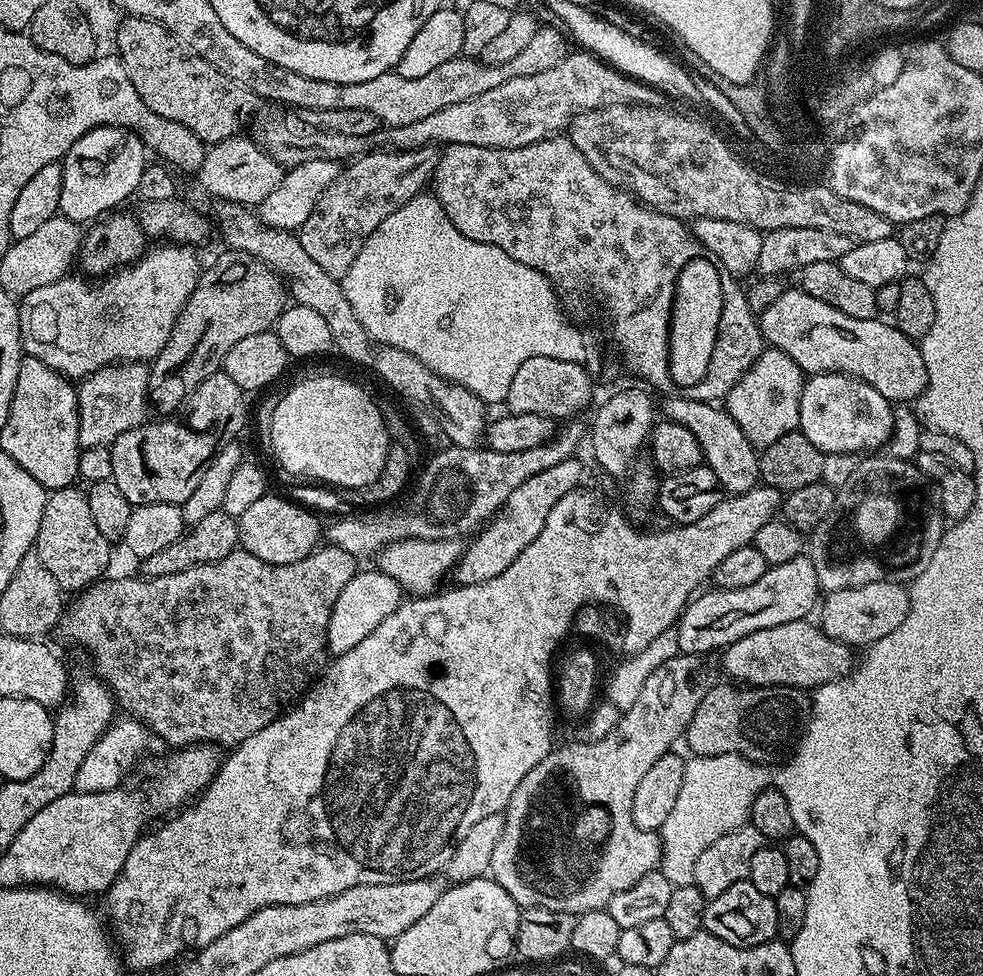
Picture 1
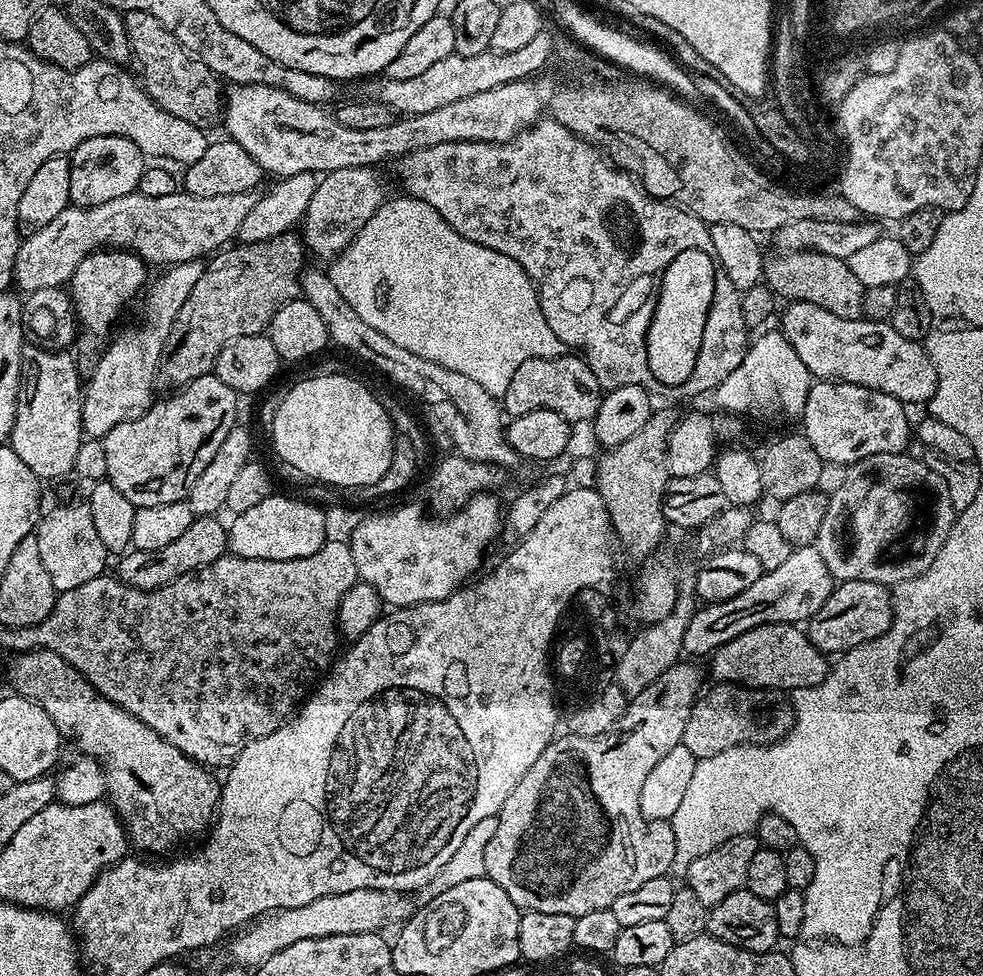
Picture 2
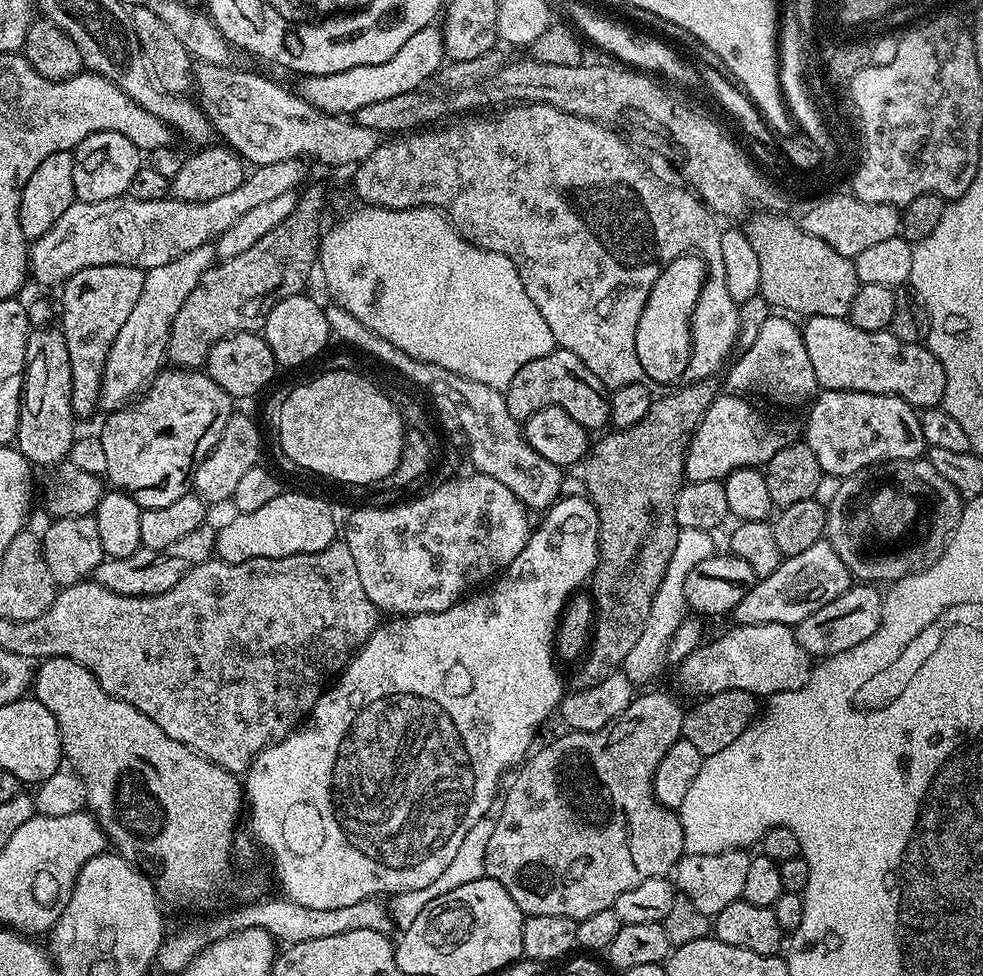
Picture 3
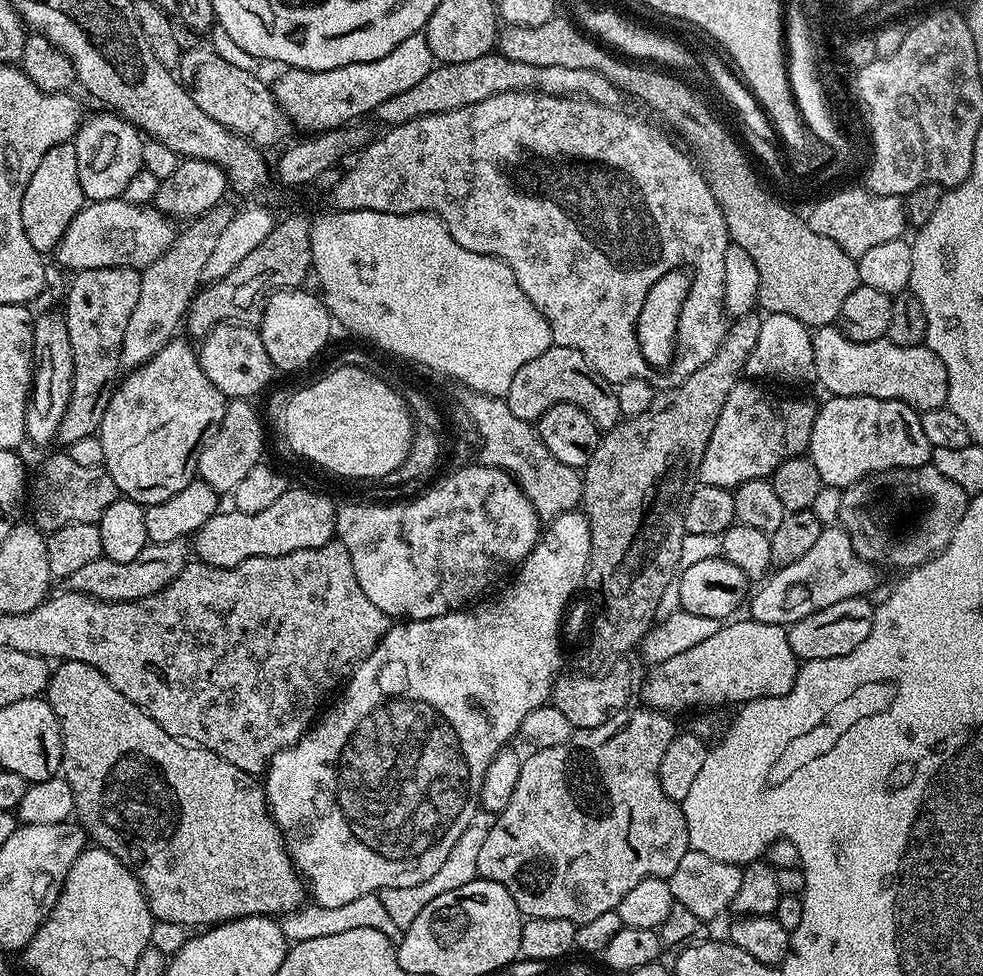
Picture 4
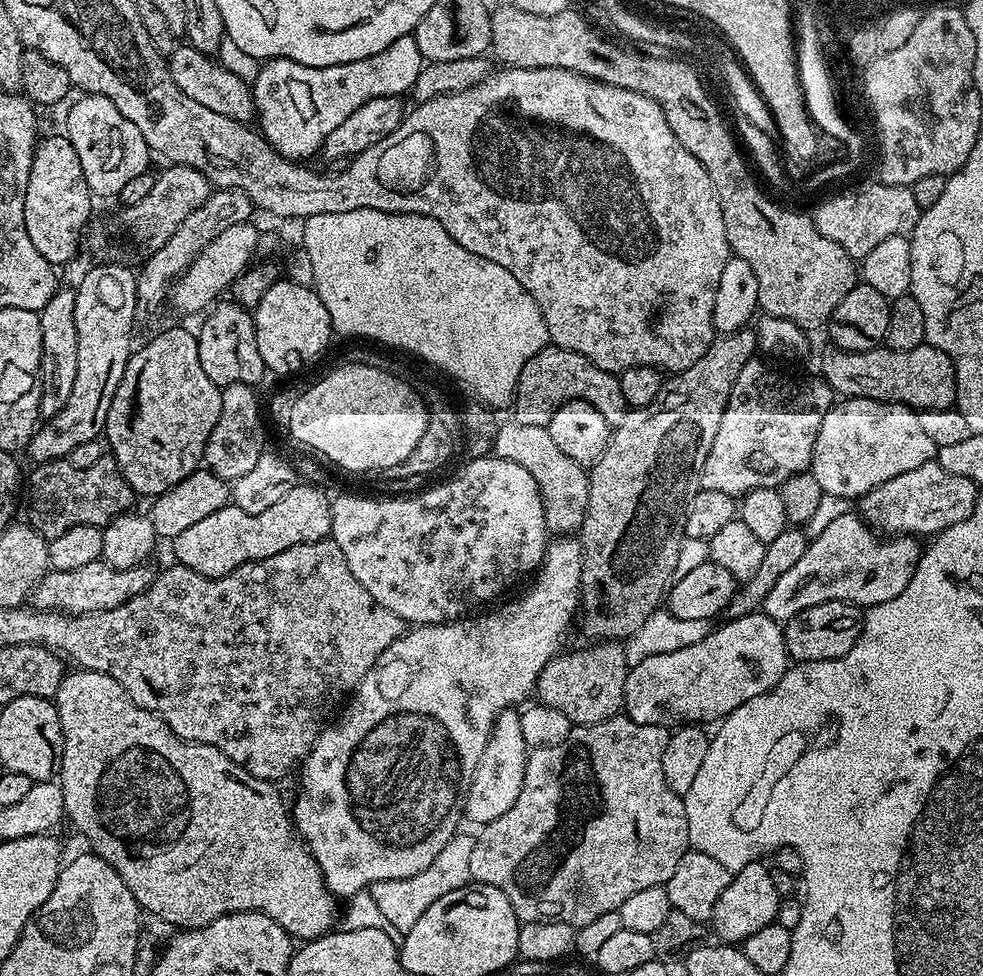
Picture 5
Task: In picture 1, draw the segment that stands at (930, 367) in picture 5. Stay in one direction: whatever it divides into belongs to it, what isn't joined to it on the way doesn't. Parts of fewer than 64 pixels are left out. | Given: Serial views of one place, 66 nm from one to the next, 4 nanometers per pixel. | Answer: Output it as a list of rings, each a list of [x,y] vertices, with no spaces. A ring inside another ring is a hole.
[[[799,286],[789,287],[782,298],[758,316],[760,335],[771,347],[790,354],[805,374],[846,374],[874,386],[882,398],[915,402],[926,390],[928,381],[920,345],[902,334],[895,323],[883,324],[882,320],[850,318],[850,314],[826,306],[826,302],[806,294]]]

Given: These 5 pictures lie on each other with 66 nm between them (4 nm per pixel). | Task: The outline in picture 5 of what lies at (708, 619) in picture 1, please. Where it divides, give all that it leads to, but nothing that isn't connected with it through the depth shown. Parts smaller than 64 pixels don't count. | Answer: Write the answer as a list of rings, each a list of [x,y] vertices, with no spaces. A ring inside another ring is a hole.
[[[855,511],[843,512],[826,526],[826,530],[822,530],[822,534],[818,534],[818,538],[810,541],[806,554],[802,554],[802,558],[798,558],[798,562],[794,562],[794,566],[790,566],[790,570],[786,570],[778,582],[774,582],[774,590],[766,594],[762,611],[771,620],[786,622],[794,618],[794,614],[802,614],[802,610],[810,610],[810,606],[818,606],[822,602],[845,600],[864,610],[875,604],[890,602],[890,598],[898,598],[898,594],[906,590],[910,578],[916,573],[921,551],[922,544],[917,537],[889,535],[885,538],[873,531]]]

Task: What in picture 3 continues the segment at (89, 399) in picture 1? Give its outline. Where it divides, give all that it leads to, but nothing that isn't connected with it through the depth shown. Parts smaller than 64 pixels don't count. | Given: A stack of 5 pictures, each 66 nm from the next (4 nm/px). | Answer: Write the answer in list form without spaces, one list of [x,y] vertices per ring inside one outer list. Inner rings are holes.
[[[203,244],[174,262],[166,262],[166,266],[154,266],[145,271],[142,294],[134,310],[130,310],[130,318],[126,318],[122,330],[118,330],[118,338],[114,338],[114,346],[110,346],[110,358],[106,358],[106,370],[102,370],[100,408],[105,413],[115,412],[135,401],[161,371],[168,355],[172,323],[178,318],[178,310],[182,310],[182,302],[186,302],[190,290],[198,286],[202,274],[217,260],[215,247]]]

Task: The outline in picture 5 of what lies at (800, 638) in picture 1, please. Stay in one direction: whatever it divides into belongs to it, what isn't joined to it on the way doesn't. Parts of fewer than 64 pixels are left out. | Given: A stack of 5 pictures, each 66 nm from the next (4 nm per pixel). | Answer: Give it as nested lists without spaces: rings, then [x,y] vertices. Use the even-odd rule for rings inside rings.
[[[763,611],[751,612],[737,620],[728,618],[725,621],[721,628],[718,628],[718,626],[713,627],[708,636],[702,638],[700,642],[695,642],[692,646],[683,647],[682,650],[675,650],[666,654],[655,654],[654,657],[645,658],[638,665],[629,667],[626,686],[624,687],[623,715],[629,716],[634,722],[639,724],[662,726],[669,730],[675,730],[681,726],[704,726],[707,725],[707,720],[712,720],[711,722],[723,721],[724,717],[729,716],[734,710],[738,710],[738,706],[742,706],[742,702],[750,702],[750,698],[758,698],[758,694],[769,692],[783,678],[785,670],[790,667],[790,657],[784,645],[783,627],[777,621],[771,620],[769,616],[765,616]]]

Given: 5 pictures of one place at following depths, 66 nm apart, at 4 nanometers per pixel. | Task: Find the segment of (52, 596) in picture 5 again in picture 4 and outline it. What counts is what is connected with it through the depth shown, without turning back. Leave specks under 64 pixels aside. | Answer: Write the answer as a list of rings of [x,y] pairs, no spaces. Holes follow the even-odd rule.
[[[175,540],[165,544],[148,543],[130,562],[114,562],[113,560],[99,559],[90,562],[86,566],[81,566],[75,574],[70,574],[66,578],[66,584],[73,592],[82,592],[87,594],[93,600],[102,600],[105,602],[134,602],[138,598],[146,598],[150,594],[158,594],[189,563],[190,548],[184,540]]]

